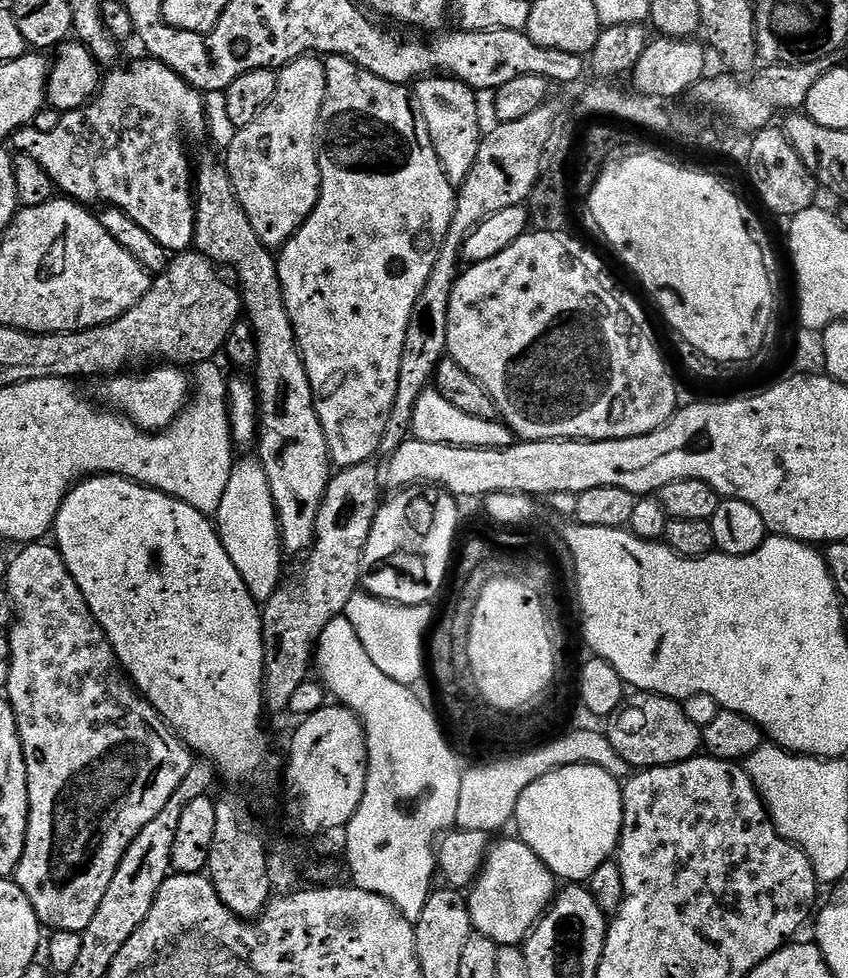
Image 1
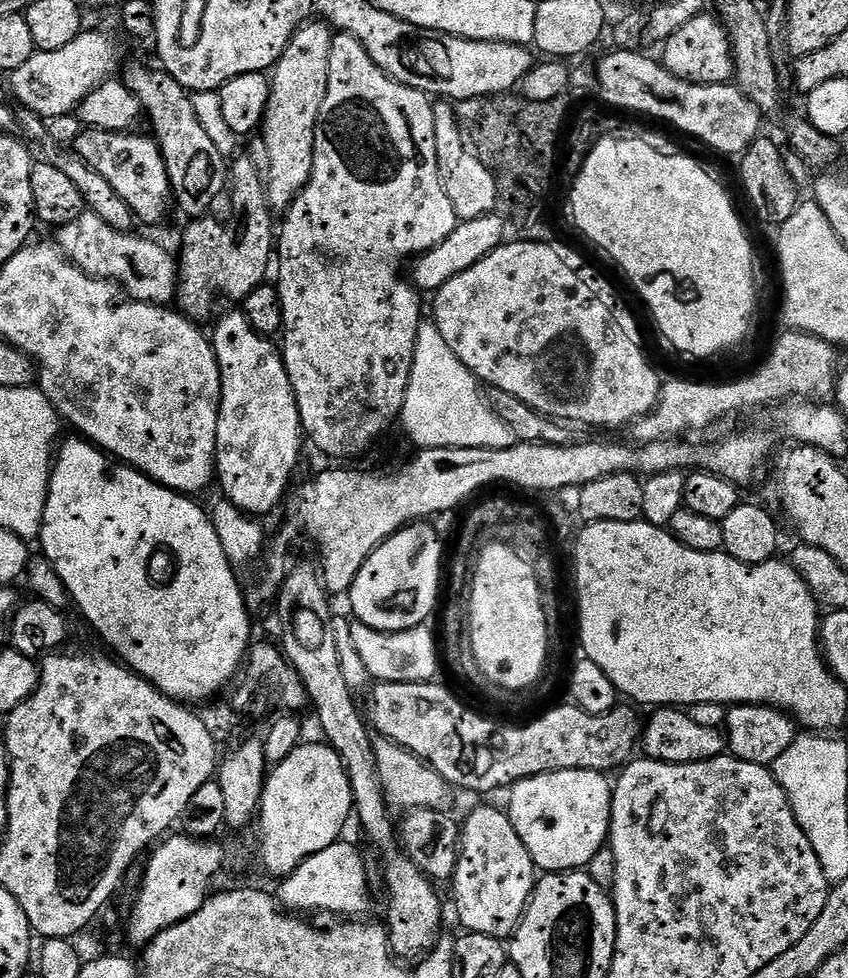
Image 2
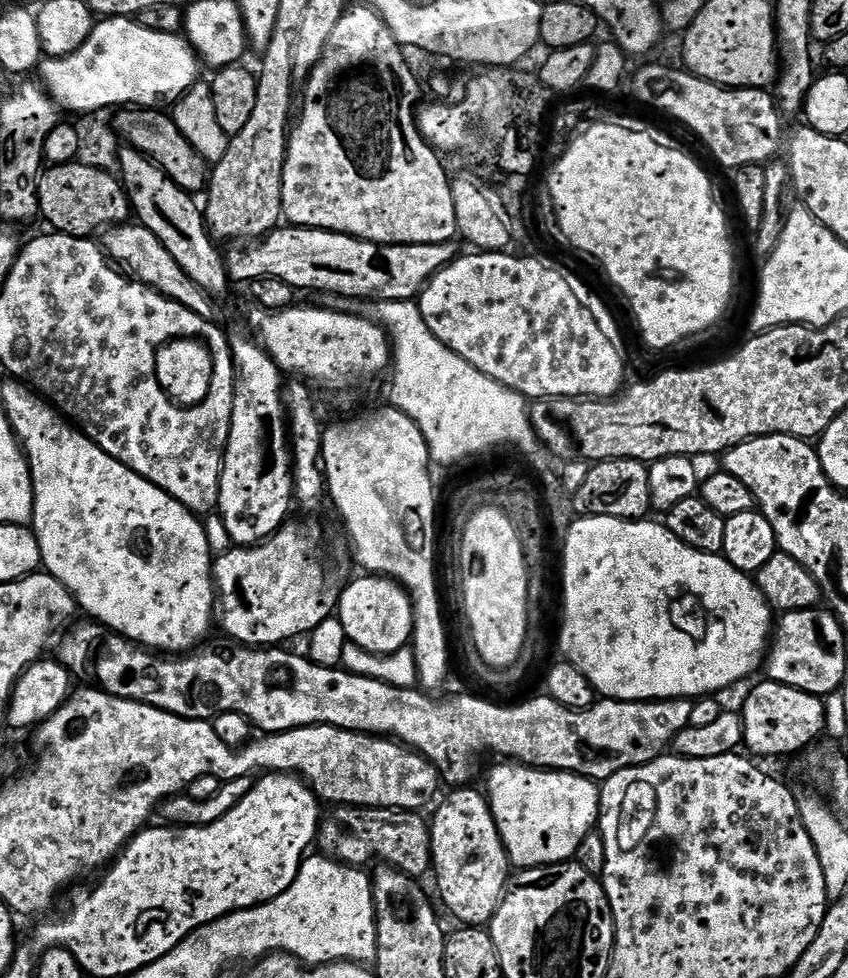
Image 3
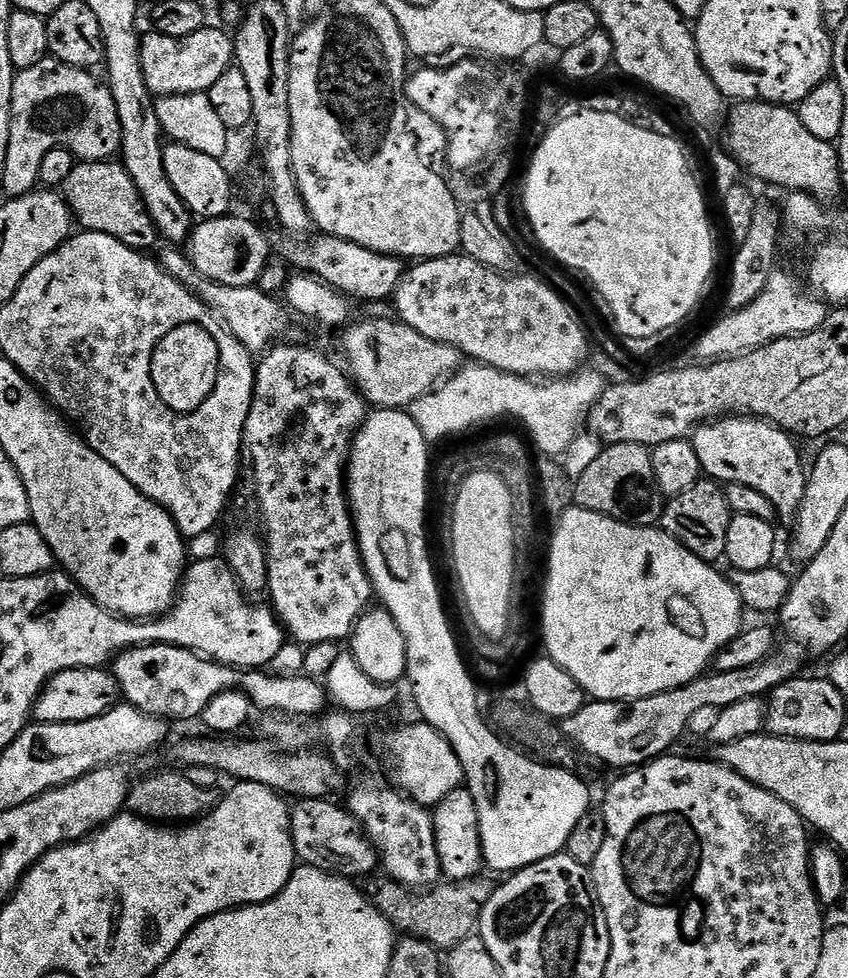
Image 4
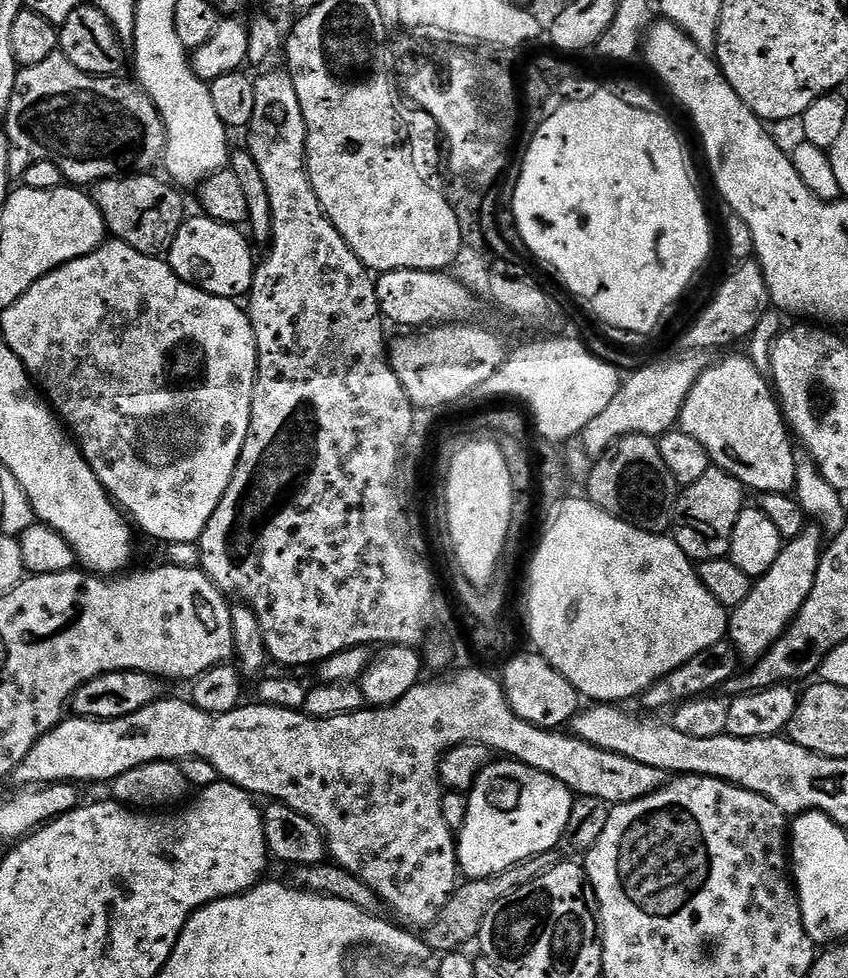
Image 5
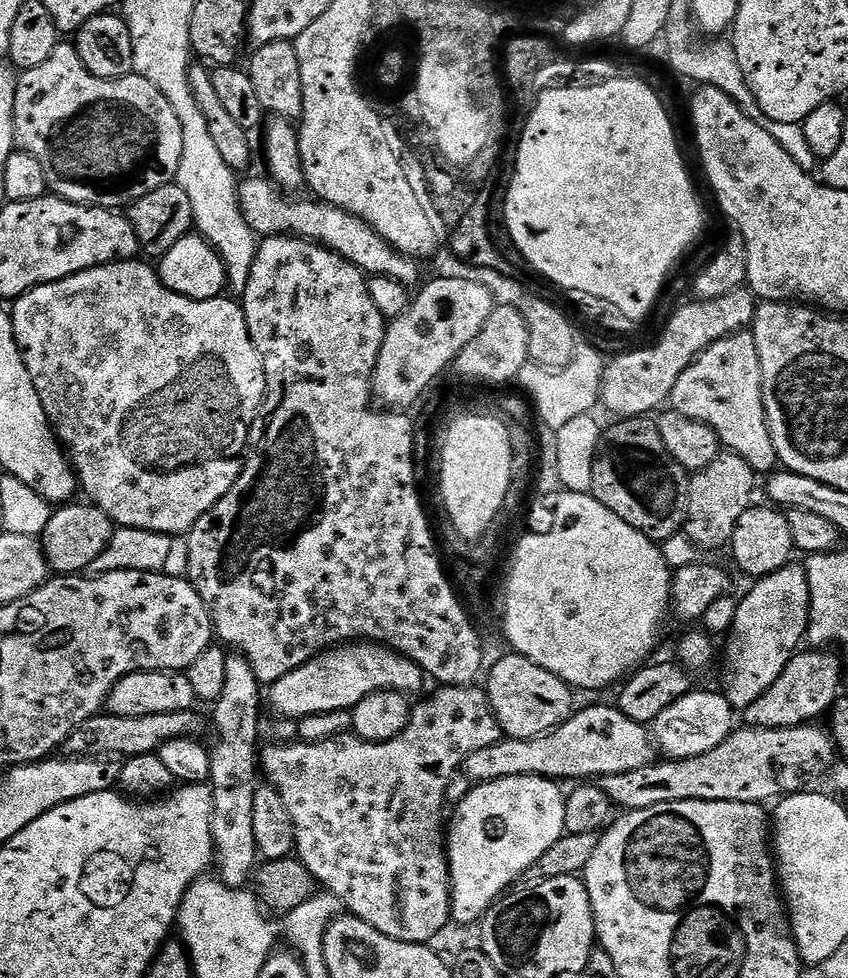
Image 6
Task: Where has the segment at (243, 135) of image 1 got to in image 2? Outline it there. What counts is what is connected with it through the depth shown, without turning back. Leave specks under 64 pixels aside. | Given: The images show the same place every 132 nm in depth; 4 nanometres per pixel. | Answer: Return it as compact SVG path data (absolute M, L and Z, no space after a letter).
M305 22L300 25L299 30L294 34L294 38L286 46L286 50L282 54L282 58L276 63L275 68L270 72L270 83L272 85L272 93L268 99L266 106L266 114L262 125L262 133L264 132L264 156L268 159L268 168L266 164L266 187L268 189L268 206L273 210L287 210L296 200L296 196L306 186L306 182L312 173L314 166L314 138L316 137L316 123L318 122L318 114L322 102L326 98L326 82L330 78L330 50L332 49L333 29L323 22Z

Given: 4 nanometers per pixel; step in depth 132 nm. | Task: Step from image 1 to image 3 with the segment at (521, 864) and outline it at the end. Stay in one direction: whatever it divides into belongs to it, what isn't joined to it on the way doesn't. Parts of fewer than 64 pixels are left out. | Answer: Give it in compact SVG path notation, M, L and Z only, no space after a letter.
M460 786L452 792L444 801L439 801L440 809L436 817L431 817L432 825L432 868L434 876L436 872L436 884L440 887L440 896L444 904L460 919L464 926L488 926L491 925L498 906L504 901L504 893L510 887L510 861L508 851L500 837L500 830L496 825L496 819L492 813L492 806L488 802L487 795L480 792L476 786Z

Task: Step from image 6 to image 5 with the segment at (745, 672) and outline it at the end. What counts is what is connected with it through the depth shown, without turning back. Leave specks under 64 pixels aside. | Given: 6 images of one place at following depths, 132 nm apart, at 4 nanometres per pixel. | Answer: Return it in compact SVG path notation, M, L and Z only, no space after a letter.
M812 522L805 525L798 538L785 543L783 550L779 552L777 561L767 571L767 574L753 583L746 601L731 611L728 638L735 645L741 657L746 656L750 662L758 660L796 617L802 602L813 589L824 546L822 538L824 538L824 532L817 523Z

